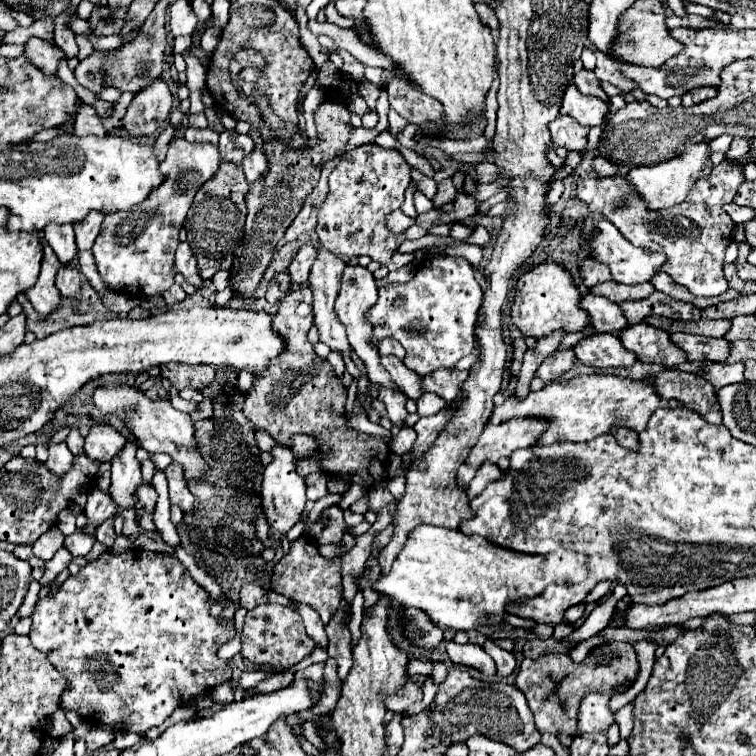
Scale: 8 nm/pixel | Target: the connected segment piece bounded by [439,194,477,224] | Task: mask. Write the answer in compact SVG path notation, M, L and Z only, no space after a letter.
M459 194L457 198L455 198L455 206L453 206L453 212L449 214L441 214L439 216L439 224L449 224L449 222L459 222L459 220L463 220L465 216L473 216L475 214L475 200L473 198L469 198L469 196L465 196L465 194Z

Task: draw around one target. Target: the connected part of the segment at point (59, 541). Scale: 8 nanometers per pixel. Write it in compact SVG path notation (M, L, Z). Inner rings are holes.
M51 526L51 530L47 530L45 534L41 534L41 538L33 544L33 554L45 562L49 562L53 558L53 554L63 546L63 534L57 526Z

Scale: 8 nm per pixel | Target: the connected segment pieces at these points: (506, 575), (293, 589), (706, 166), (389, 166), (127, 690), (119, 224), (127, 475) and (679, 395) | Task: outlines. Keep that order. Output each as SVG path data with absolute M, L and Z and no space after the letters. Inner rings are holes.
M417 526L403 544L399 556L395 558L391 570L381 574L371 588L377 594L389 596L403 606L415 606L429 614L437 626L449 626L455 630L473 630L477 626L493 626L503 622L505 606L509 600L527 600L539 596L549 584L569 584L587 578L587 556L573 550L555 550L543 556L531 556L513 552L509 548L497 546L479 534L463 534L461 530L437 528L437 526Z
M301 536L291 544L289 554L277 562L277 566L271 574L269 590L283 594L291 602L311 606L313 610L317 610L317 614L321 616L321 620L325 624L327 620L333 618L335 610L341 604L341 594L343 594L341 560L325 560L319 554L315 542L311 542L311 538L307 538L307 536Z
M699 142L695 146L689 146L683 154L675 156L669 162L657 164L657 166L641 166L641 168L633 168L627 178L635 184L635 188L639 190L641 198L653 208L665 208L665 206L675 206L679 202L685 200L685 196L689 194L689 190L693 188L697 178L707 176L713 170L713 162L709 160L711 150L709 150L709 142Z
M365 144L349 152L329 176L329 192L317 216L317 236L323 248L341 256L341 252L365 252L379 264L389 264L397 250L397 236L387 228L387 214L401 208L405 190L411 182L411 166L399 150L387 150L377 144Z
M127 550L123 554L101 554L99 560L89 562L85 568L81 568L81 572L77 576L67 578L61 584L61 590L53 596L53 598L43 598L39 600L35 612L33 612L33 624L31 624L31 642L37 650L41 650L49 662L63 674L63 678L67 680L67 692L61 694L63 706L69 710L75 710L81 718L85 718L87 722L95 722L95 724L107 724L113 726L115 730L123 730L123 732L135 732L135 734L143 734L153 726L161 726L171 712L177 706L183 706L187 702L191 702L191 698L195 694L203 694L211 688L215 688L217 684L225 682L231 678L231 670L227 666L225 660L217 658L217 650L221 648L221 644L229 642L235 636L235 628L219 624L219 620L209 616L209 604L207 604L209 594L195 584L195 580L189 576L189 572L183 568L183 564L167 554L155 554L149 550Z
M175 106L169 114L169 124L173 126L173 138L169 142L167 158L159 164L159 172L167 174L165 182L151 192L151 200L141 202L131 210L119 210L107 214L101 226L101 234L95 238L91 248L97 272L113 292L127 292L137 296L161 296L175 278L175 250L179 246L179 230L193 204L193 196L199 186L207 182L219 168L221 156L219 148L211 144L187 142L179 134L183 120L183 110Z
M127 442L125 450L119 454L119 458L113 460L109 496L117 504L117 512L123 512L123 510L135 506L133 494L141 482L141 470L139 470L141 466L135 460L135 452L137 452L137 444Z
M667 368L655 376L653 384L663 400L679 400L685 406L691 406L697 414L703 414L707 422L713 422L715 426L721 424L719 406L715 404L715 388L701 376L697 378L695 374Z

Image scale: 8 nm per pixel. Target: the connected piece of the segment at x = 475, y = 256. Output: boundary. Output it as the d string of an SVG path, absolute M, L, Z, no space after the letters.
M470 244L453 245L448 247L445 253L448 256L463 257L475 268L480 266L482 251L478 246Z

